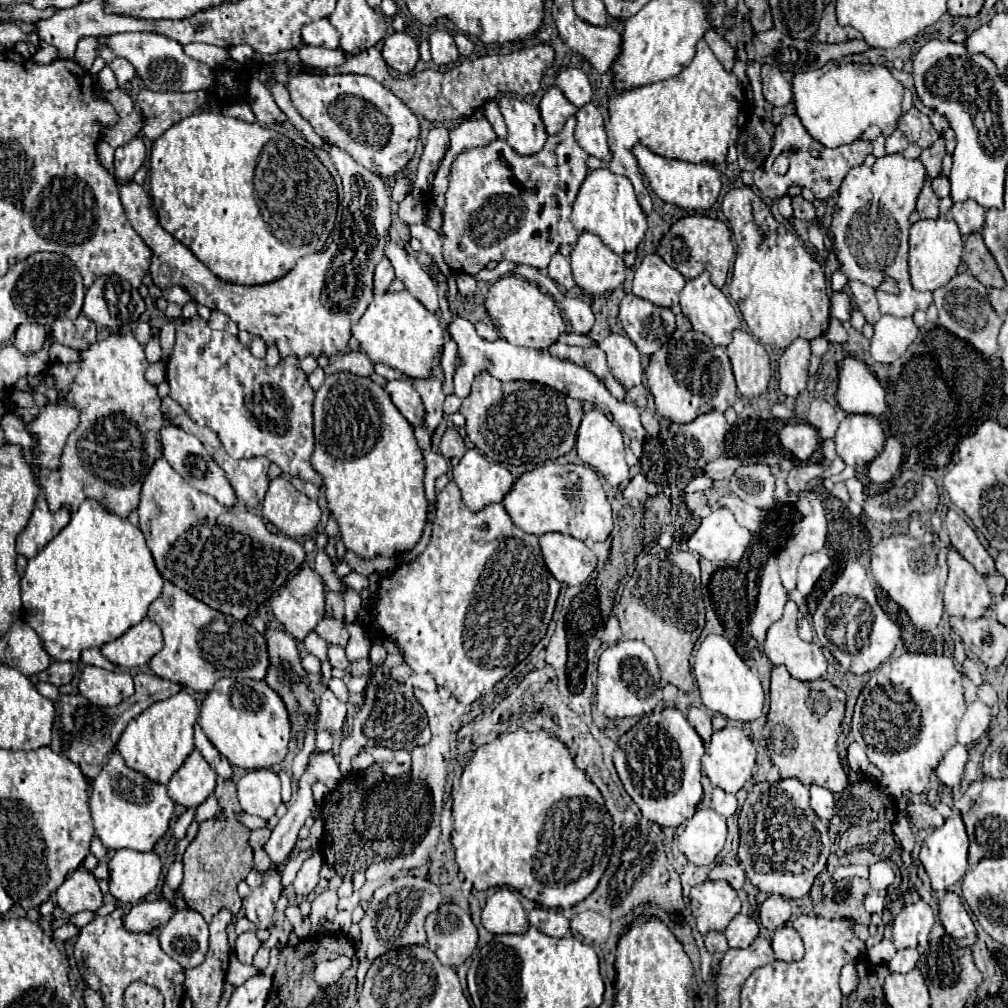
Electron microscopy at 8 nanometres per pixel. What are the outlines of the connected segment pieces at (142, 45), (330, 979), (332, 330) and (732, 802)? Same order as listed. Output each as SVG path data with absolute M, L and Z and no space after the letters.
M116 33L116 35L100 35L100 37L82 37L76 47L76 63L90 71L98 51L102 47L110 47L116 57L128 59L142 83L152 91L198 91L208 89L212 85L212 69L182 51L182 45L174 39L168 39L160 33Z
M336 957L332 961L322 961L316 965L314 977L320 983L320 987L328 987L340 979L340 975L350 967L348 957Z
M338 147L330 149L330 157L344 185L342 221L334 231L334 241L328 245L328 249L300 259L298 265L282 279L254 287L232 285L218 279L186 245L160 227L152 201L138 183L116 181L130 225L154 253L150 265L154 285L160 289L168 289L172 285L188 289L196 303L202 303L210 309L216 307L218 311L226 313L238 323L240 331L258 335L268 345L276 343L280 357L296 355L298 359L304 359L306 355L338 355L348 345L352 325L368 309L370 277L374 267L384 259L392 207L390 189L382 177L360 167L346 151Z
M718 787L714 789L714 795L712 795L712 809L714 811L718 811L724 817L730 817L730 815L734 815L736 807L738 807L736 795L730 795L730 793L726 793L726 791L718 789Z

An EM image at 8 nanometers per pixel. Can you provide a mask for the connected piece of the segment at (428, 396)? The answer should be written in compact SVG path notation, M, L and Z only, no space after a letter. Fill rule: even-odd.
M430 375L426 379L410 379L410 381L424 401L424 407L426 407L424 425L432 435L434 429L438 427L438 423L442 421L442 403L444 403L444 397L446 397L444 391L442 391L442 381L434 375Z

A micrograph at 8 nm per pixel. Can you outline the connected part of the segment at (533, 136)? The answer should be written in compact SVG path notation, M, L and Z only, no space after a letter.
M502 97L496 103L508 127L508 145L520 155L536 155L548 139L540 109L512 97Z

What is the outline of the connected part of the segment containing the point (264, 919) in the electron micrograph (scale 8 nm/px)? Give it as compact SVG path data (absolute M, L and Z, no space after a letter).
M264 873L264 881L258 889L252 889L252 895L244 901L244 915L258 925L258 929L270 929L274 905L280 899L282 887L276 873Z

